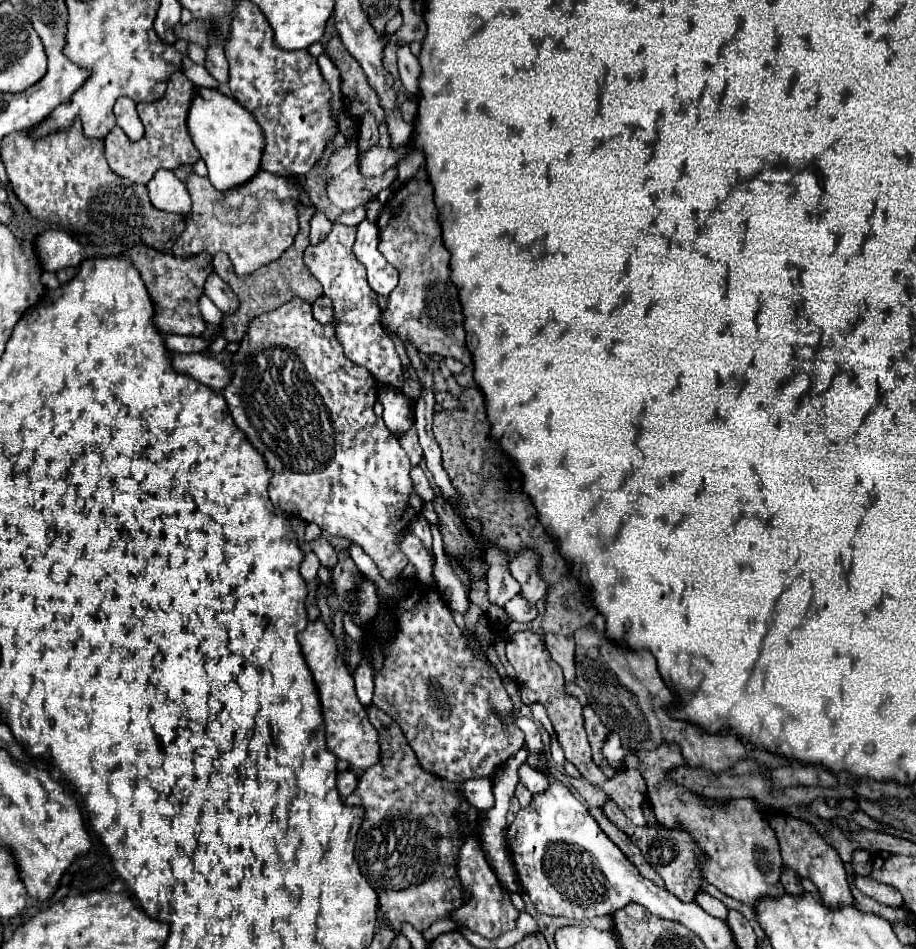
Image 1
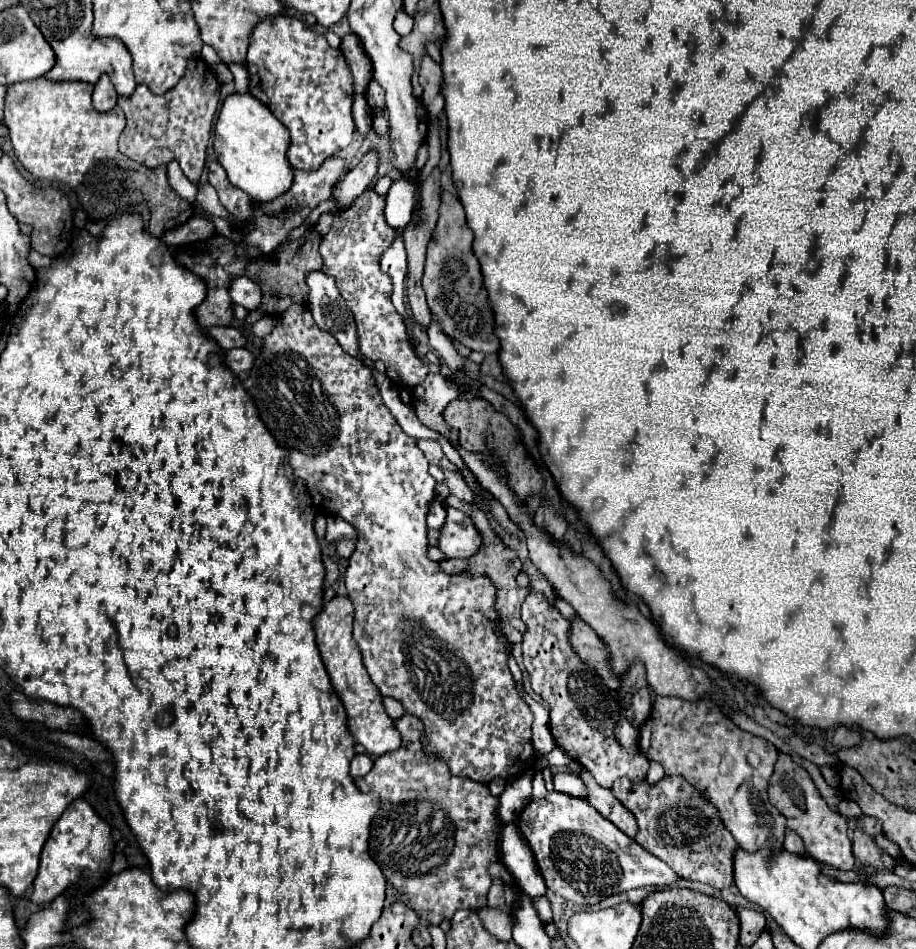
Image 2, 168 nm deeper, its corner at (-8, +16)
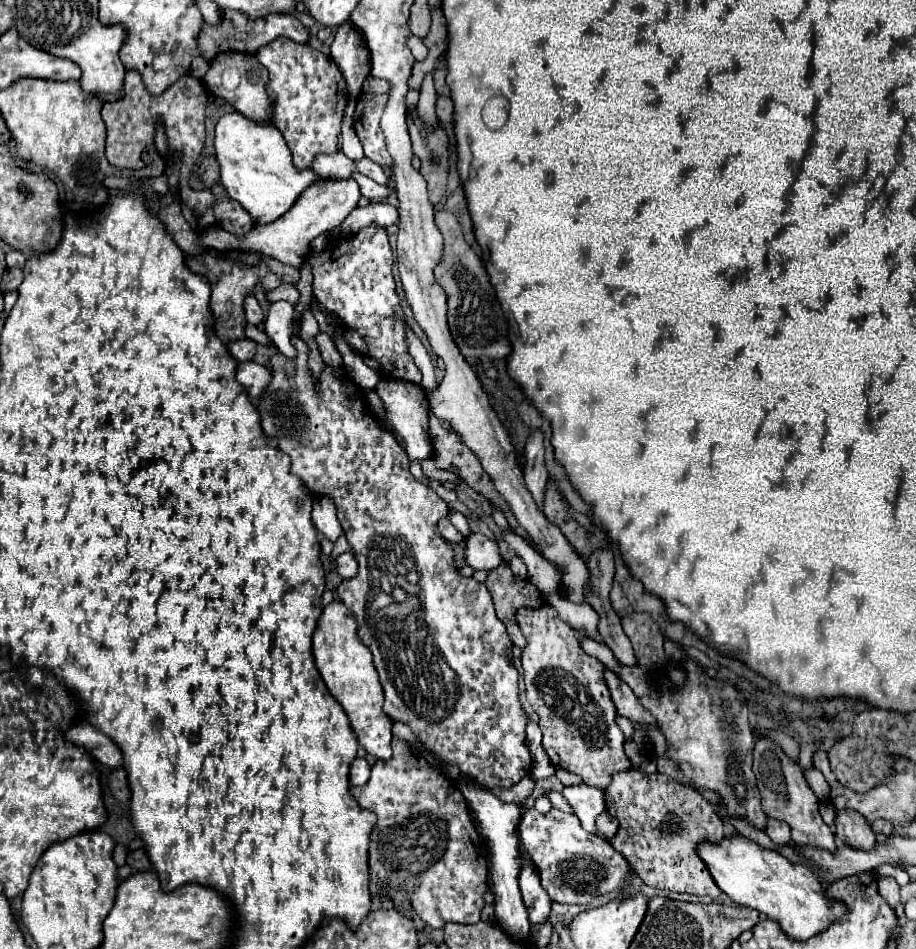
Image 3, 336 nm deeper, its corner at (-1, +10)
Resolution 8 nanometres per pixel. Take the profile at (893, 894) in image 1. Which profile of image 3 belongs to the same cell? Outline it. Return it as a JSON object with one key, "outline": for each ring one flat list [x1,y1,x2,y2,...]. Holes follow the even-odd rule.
{"outline":[[837,812,835,836,841,846,851,846,855,850,871,850,875,846,875,834,869,822,857,812]]}

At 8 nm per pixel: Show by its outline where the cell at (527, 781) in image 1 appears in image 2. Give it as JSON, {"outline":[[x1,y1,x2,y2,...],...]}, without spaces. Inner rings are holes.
{"outline":[[564,772,564,774,556,774,554,776,554,788,556,792,562,792,562,794,568,794,568,796,578,796,578,798,588,798,588,792,586,792,586,786,582,782,580,776,574,776,570,772]]}

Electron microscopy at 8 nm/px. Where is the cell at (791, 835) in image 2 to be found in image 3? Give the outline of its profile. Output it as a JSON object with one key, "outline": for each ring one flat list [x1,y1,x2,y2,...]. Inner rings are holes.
{"outline":[[769,818,769,824,767,824,765,832,773,840,775,846,787,846,791,842,791,838,789,838,789,826,785,822,775,820,775,818]]}

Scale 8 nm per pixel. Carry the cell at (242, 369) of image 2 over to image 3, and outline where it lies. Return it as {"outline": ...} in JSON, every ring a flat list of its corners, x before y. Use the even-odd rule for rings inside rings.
{"outline":[[241,362,237,366,237,382,243,384,245,392,253,398,259,398,265,390,265,386,271,380,271,370,267,366,261,366,257,362]]}

